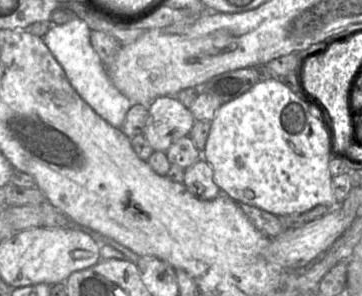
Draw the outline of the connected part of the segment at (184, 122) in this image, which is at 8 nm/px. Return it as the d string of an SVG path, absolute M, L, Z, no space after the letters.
M163 96L148 104L144 136L155 151L165 152L179 138L188 136L195 119L175 96Z

